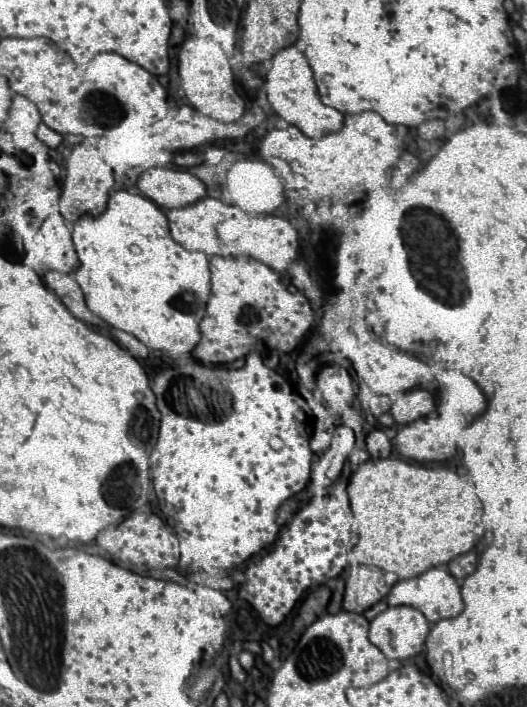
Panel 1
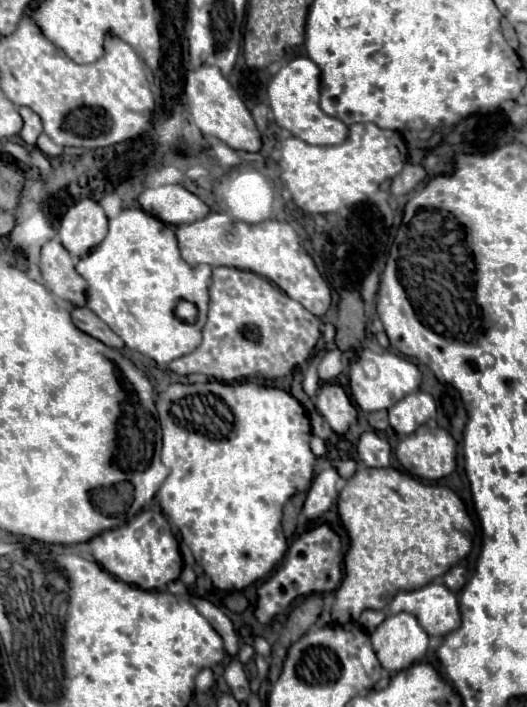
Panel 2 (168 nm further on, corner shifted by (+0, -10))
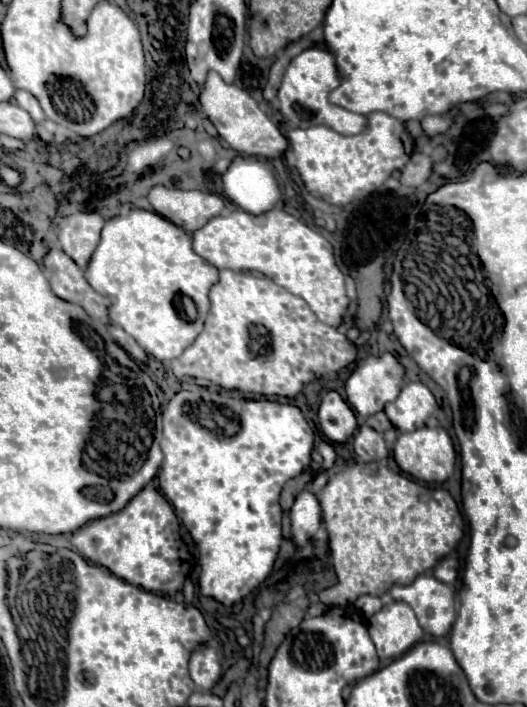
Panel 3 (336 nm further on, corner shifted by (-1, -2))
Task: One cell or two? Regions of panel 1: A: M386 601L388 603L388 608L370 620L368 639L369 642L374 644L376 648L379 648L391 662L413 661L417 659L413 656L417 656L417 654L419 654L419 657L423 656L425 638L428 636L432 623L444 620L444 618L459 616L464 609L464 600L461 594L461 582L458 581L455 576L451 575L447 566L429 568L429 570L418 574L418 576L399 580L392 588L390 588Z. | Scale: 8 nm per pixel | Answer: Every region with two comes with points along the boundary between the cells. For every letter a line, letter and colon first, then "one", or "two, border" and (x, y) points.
A: two, border (388, 606), (411, 605), (431, 623)

